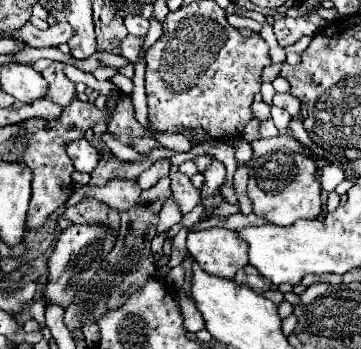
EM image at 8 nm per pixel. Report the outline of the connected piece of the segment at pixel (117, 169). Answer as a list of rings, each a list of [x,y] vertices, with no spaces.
[[[159,147],[153,149],[149,153],[143,155],[141,161],[137,163],[125,163],[125,161],[117,161],[117,157],[113,157],[109,151],[101,151],[99,157],[99,165],[97,169],[91,173],[91,181],[89,185],[105,185],[109,179],[113,177],[127,177],[127,179],[135,179],[139,173],[143,173],[151,163],[165,159],[165,157],[173,157],[177,151],[175,149],[167,149],[167,147]]]

